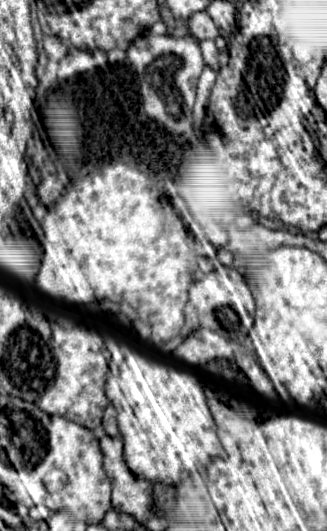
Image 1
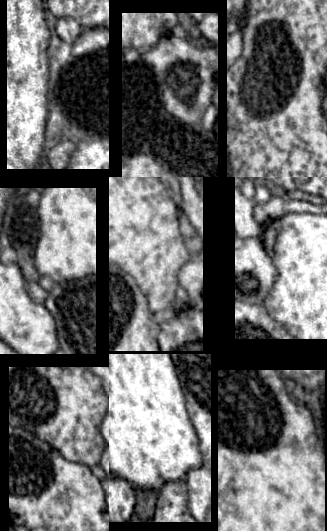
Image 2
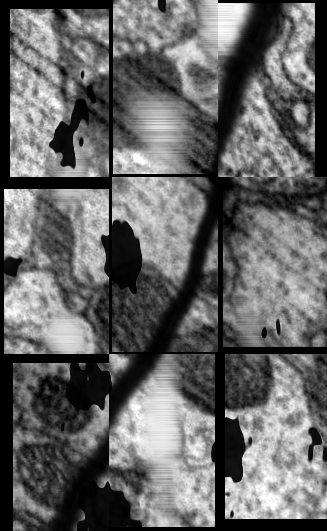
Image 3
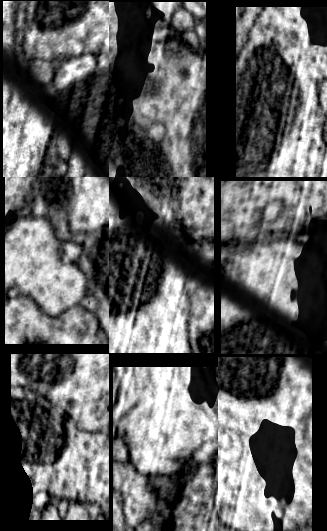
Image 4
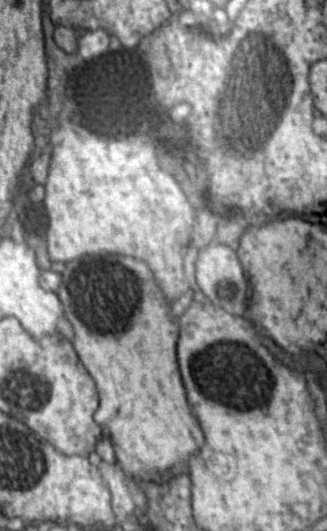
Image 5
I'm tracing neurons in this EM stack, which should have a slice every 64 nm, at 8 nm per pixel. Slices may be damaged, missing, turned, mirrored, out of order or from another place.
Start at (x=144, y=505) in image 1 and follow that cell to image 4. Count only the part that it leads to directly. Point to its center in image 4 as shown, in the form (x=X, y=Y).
(x=140, y=506)

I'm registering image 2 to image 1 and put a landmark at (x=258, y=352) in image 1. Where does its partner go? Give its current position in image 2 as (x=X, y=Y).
(x=283, y=315)

